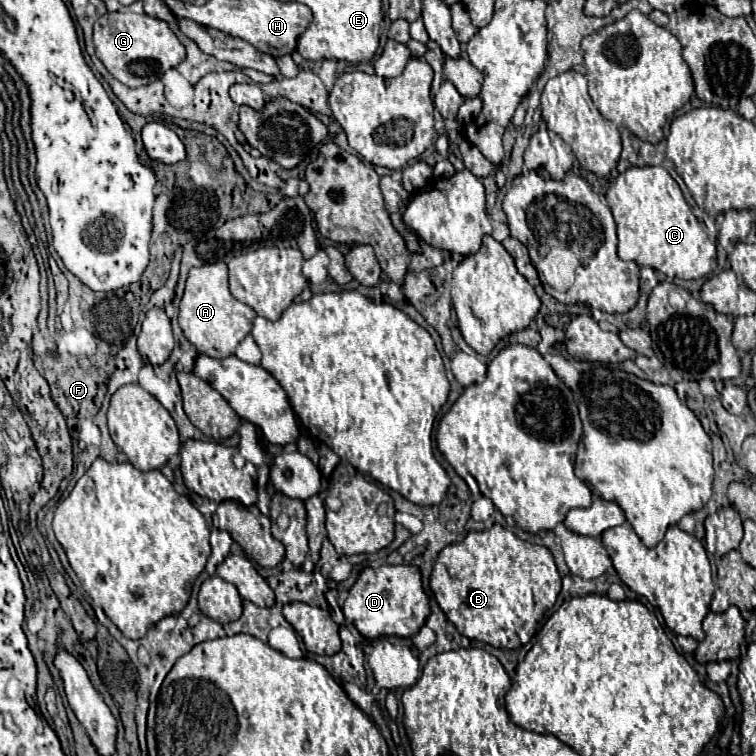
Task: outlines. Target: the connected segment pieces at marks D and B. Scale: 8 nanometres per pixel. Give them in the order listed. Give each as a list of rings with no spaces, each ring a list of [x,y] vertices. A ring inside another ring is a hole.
[[[417,566],[363,568],[349,590],[349,596],[343,604],[343,614],[345,620],[369,640],[379,636],[415,636],[431,614],[429,596],[421,582],[421,570]]]
[[[493,524],[493,528],[483,532],[469,532],[461,542],[443,548],[433,566],[429,584],[437,604],[463,636],[511,650],[521,648],[533,638],[545,612],[555,604],[557,594],[561,592],[561,576],[553,554],[545,546],[523,542],[499,524]]]

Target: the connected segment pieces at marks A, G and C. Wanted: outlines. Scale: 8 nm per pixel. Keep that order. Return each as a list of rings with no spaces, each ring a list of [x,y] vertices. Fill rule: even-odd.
[[[215,262],[189,270],[185,294],[179,306],[179,326],[199,354],[207,354],[211,358],[227,358],[235,354],[237,344],[251,332],[255,316],[253,308],[239,302],[229,292],[227,264]]]
[[[107,12],[93,26],[93,42],[97,58],[125,86],[141,86],[155,82],[163,72],[175,68],[185,58],[185,48],[169,30],[167,22],[147,14]]]
[[[663,166],[627,168],[609,186],[605,198],[617,222],[621,260],[631,260],[639,266],[655,268],[669,278],[683,280],[703,278],[717,268],[719,230],[715,219],[696,205],[689,208],[679,184]]]

